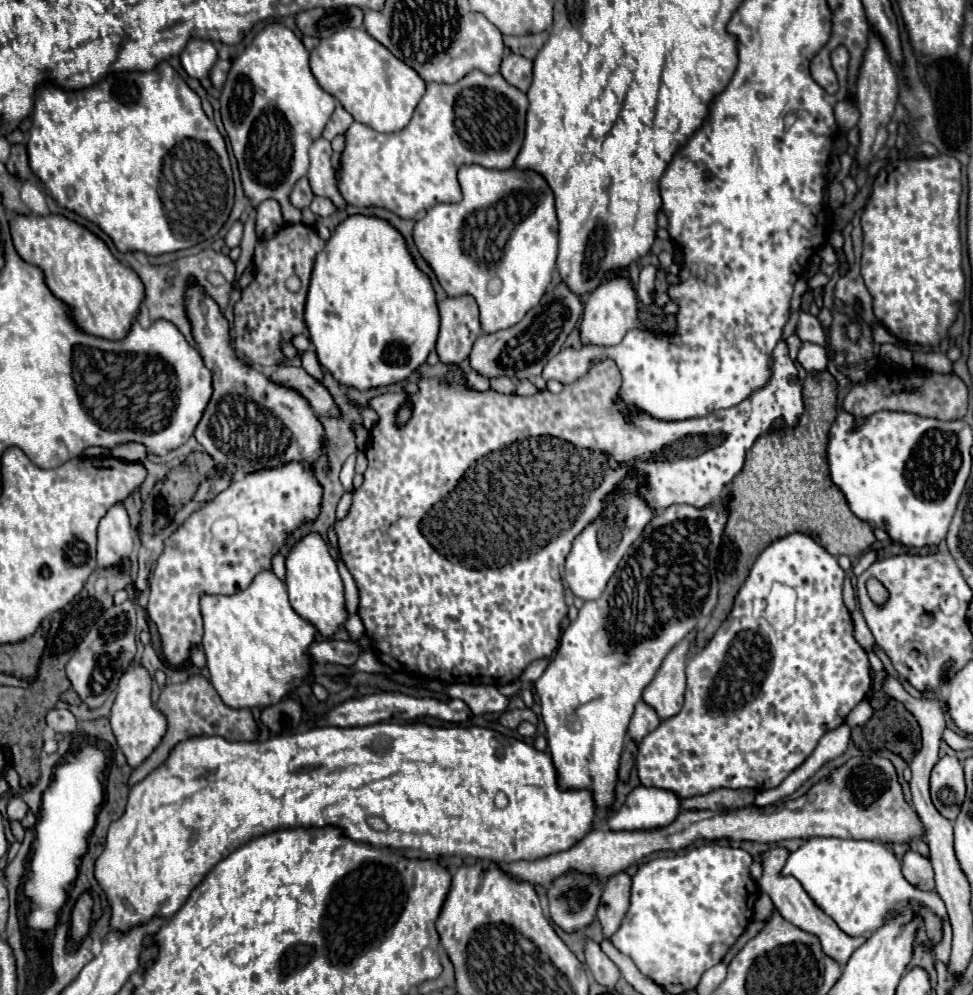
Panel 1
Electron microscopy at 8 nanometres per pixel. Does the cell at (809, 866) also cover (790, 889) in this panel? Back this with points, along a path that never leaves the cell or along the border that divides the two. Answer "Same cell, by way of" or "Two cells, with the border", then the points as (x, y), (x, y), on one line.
Two cells, with the border (789, 852), (781, 873), (784, 876), (796, 878), (806, 891), (806, 894), (812, 899), (812, 902), (824, 914), (830, 916), (846, 934), (855, 937)

